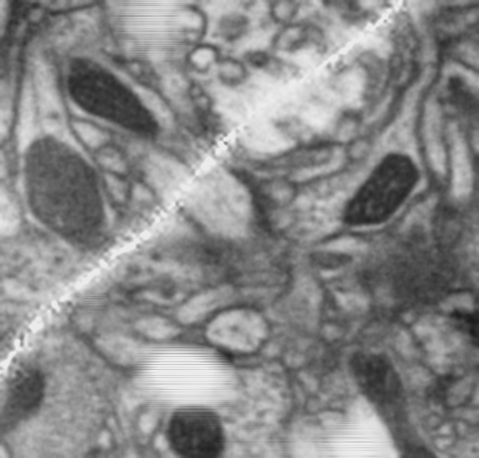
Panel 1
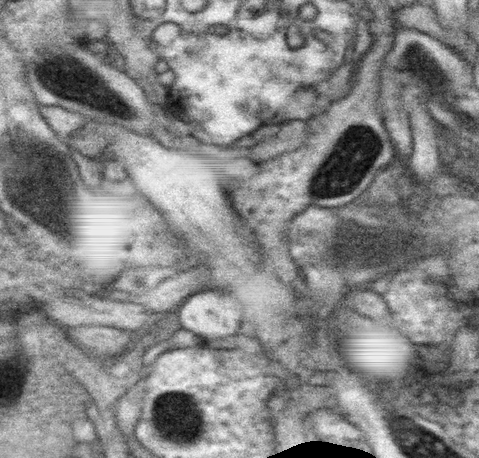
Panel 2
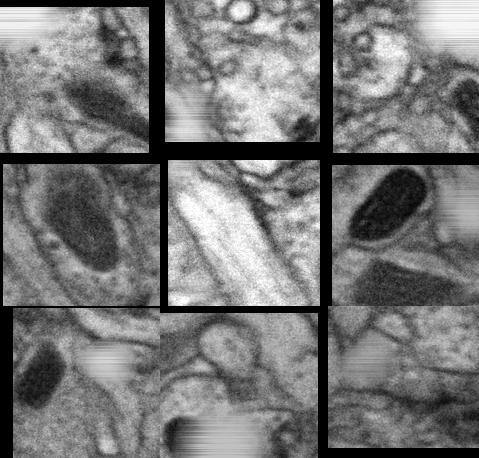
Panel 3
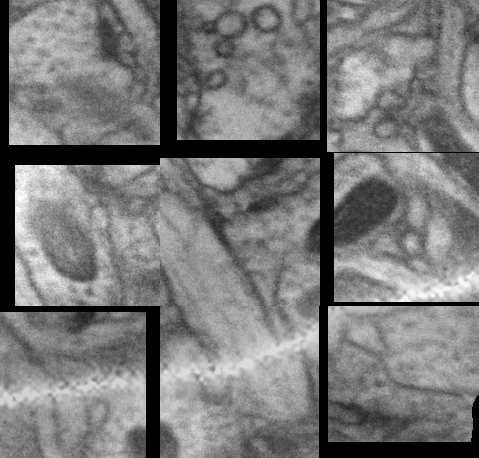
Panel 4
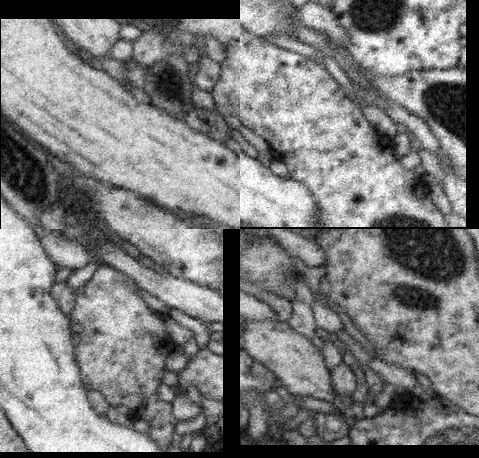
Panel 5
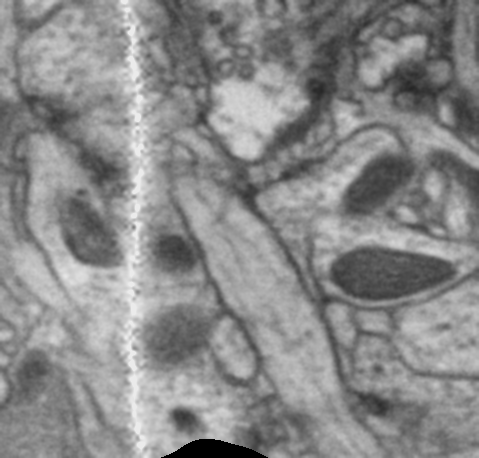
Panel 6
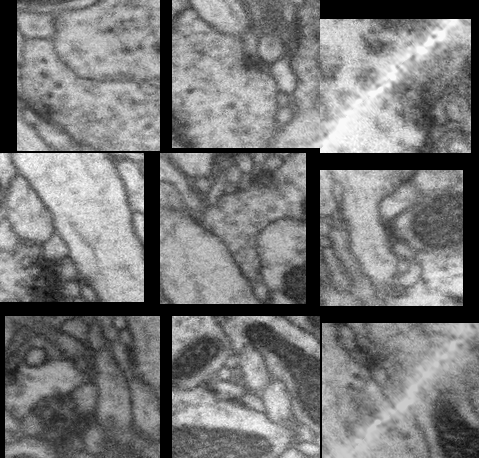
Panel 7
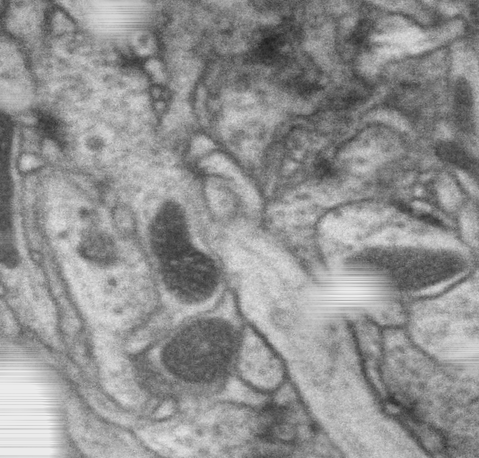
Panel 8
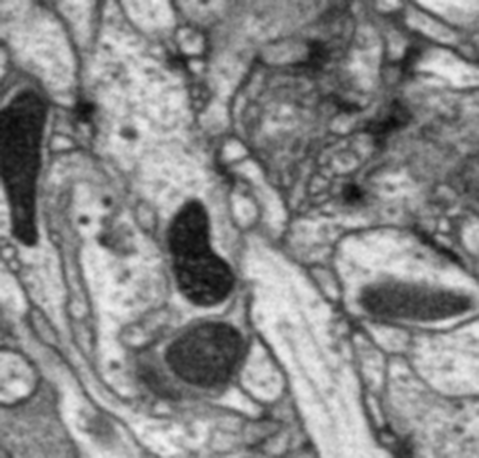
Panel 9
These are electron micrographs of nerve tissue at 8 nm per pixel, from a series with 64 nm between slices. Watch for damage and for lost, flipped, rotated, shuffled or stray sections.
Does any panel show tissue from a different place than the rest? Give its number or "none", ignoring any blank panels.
5

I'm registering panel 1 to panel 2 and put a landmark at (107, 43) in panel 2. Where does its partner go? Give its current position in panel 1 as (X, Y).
(142, 62)

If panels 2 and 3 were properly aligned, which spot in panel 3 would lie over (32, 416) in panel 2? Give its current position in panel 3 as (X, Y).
(58, 426)

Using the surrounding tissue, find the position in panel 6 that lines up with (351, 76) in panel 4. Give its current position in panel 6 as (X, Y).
(368, 46)

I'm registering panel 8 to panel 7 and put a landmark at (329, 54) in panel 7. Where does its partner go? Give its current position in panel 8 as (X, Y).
(220, 20)

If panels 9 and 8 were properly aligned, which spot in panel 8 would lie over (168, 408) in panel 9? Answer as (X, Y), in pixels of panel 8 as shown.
(172, 410)

